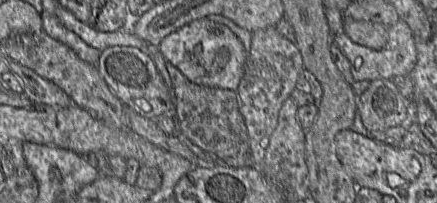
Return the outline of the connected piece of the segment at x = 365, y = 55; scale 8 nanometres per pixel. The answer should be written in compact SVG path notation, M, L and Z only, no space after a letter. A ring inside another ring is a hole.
M402 20L388 28L388 41L381 50L374 50L353 42L344 32L333 37L333 43L349 60L352 81L375 81L377 79L394 79L400 76L411 76L417 62L417 47L410 27Z

